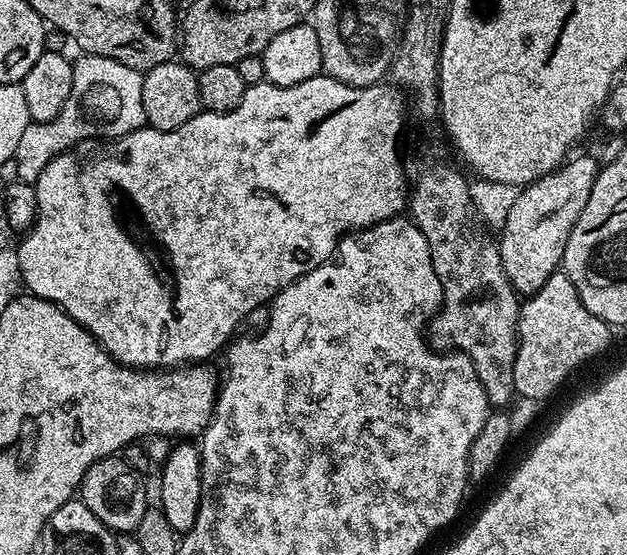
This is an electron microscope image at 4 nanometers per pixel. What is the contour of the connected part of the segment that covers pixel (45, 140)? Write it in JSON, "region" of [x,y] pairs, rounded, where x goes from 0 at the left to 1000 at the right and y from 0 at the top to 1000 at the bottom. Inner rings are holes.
{"region":[[[132,97],[118,106],[116,159],[104,195],[89,218],[57,220],[40,231],[40,250],[56,276],[57,308],[65,308],[96,274],[134,252],[182,252],[234,227],[225,187],[228,133],[167,101]]]}

